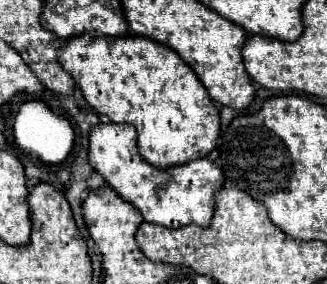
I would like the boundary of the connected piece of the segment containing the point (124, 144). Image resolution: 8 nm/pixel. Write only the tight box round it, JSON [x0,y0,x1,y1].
[89,123,223,229]

